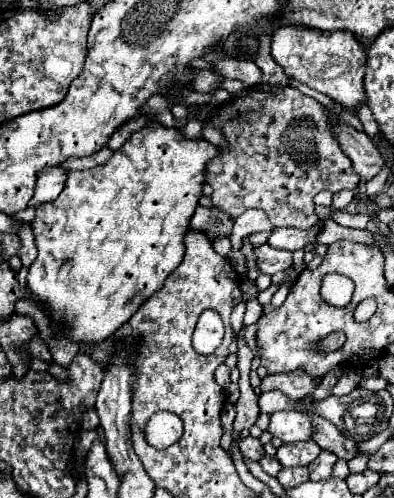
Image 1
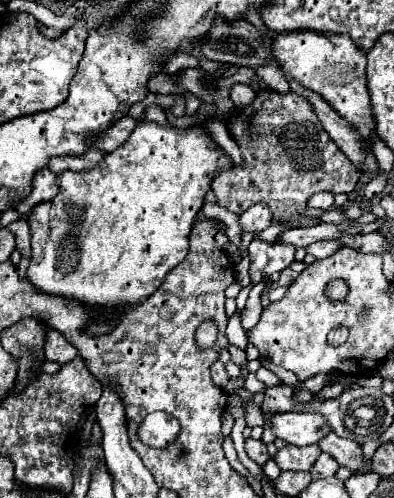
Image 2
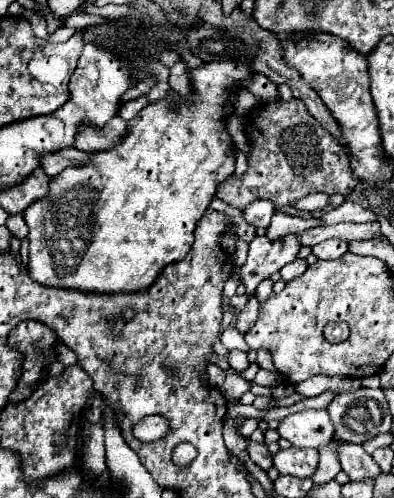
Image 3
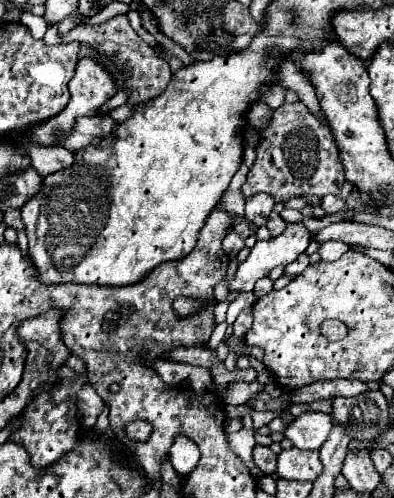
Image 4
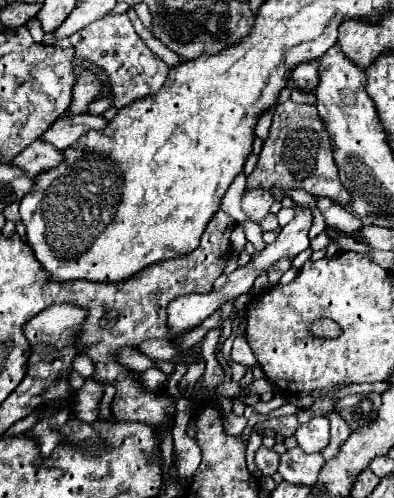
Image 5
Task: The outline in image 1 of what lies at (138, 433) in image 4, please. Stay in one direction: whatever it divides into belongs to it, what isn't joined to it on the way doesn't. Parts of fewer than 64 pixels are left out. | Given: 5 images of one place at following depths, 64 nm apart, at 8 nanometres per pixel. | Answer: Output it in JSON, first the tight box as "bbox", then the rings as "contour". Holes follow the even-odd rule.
{"bbox":[144,412,182,448],"contour":[[[156,412],[144,426],[144,438],[154,448],[168,448],[180,440],[182,424],[176,414]]]}

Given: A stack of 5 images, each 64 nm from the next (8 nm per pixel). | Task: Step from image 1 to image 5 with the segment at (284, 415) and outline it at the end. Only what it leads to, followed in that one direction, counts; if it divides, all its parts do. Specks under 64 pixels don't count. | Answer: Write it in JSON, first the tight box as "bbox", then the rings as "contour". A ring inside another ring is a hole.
{"bbox":[296,416,330,452],"contour":[[[314,416],[310,422],[296,430],[298,446],[304,452],[322,452],[330,442],[330,424],[326,416]]]}

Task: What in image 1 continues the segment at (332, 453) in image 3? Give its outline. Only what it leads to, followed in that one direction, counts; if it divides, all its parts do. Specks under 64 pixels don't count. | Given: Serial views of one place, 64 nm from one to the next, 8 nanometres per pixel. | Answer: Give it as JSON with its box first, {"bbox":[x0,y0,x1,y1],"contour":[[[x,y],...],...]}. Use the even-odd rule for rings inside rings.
{"bbox":[308,452,336,480],"contour":[[[320,452],[320,456],[308,466],[310,470],[310,480],[326,480],[332,474],[332,468],[336,464],[336,456],[332,452]]]}

